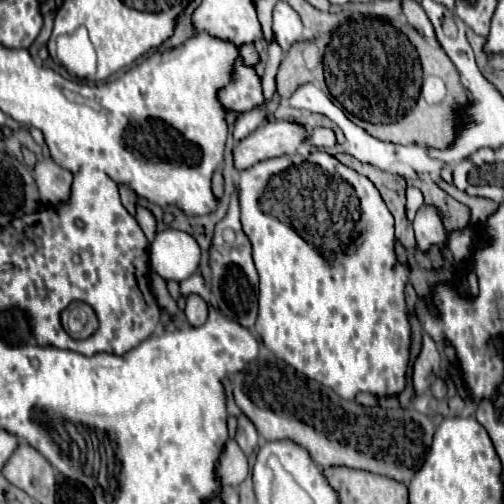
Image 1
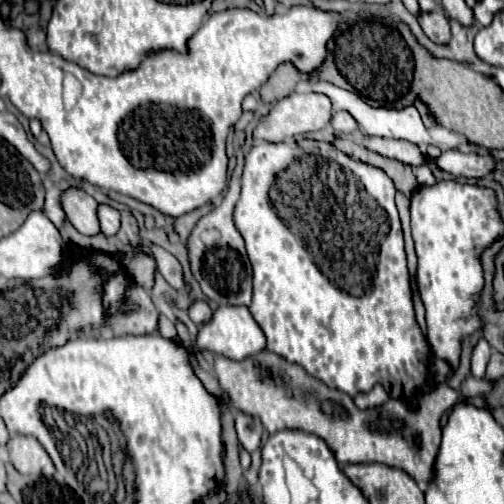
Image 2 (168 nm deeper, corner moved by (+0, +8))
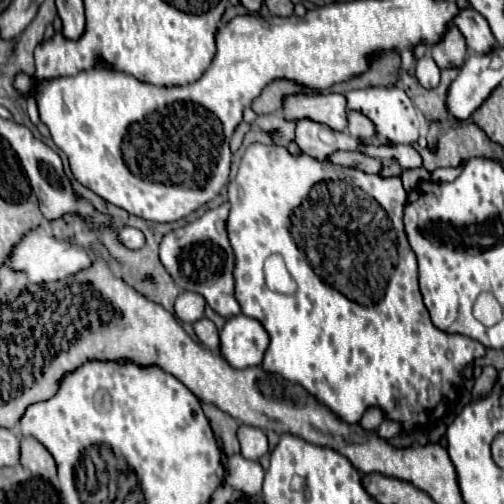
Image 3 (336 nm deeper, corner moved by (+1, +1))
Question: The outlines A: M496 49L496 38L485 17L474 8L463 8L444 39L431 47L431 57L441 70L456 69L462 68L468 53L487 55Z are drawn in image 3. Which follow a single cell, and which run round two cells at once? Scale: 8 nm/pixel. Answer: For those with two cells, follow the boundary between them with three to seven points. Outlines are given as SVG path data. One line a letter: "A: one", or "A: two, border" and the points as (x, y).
A: two, border (455, 24), (465, 39), (468, 52)

